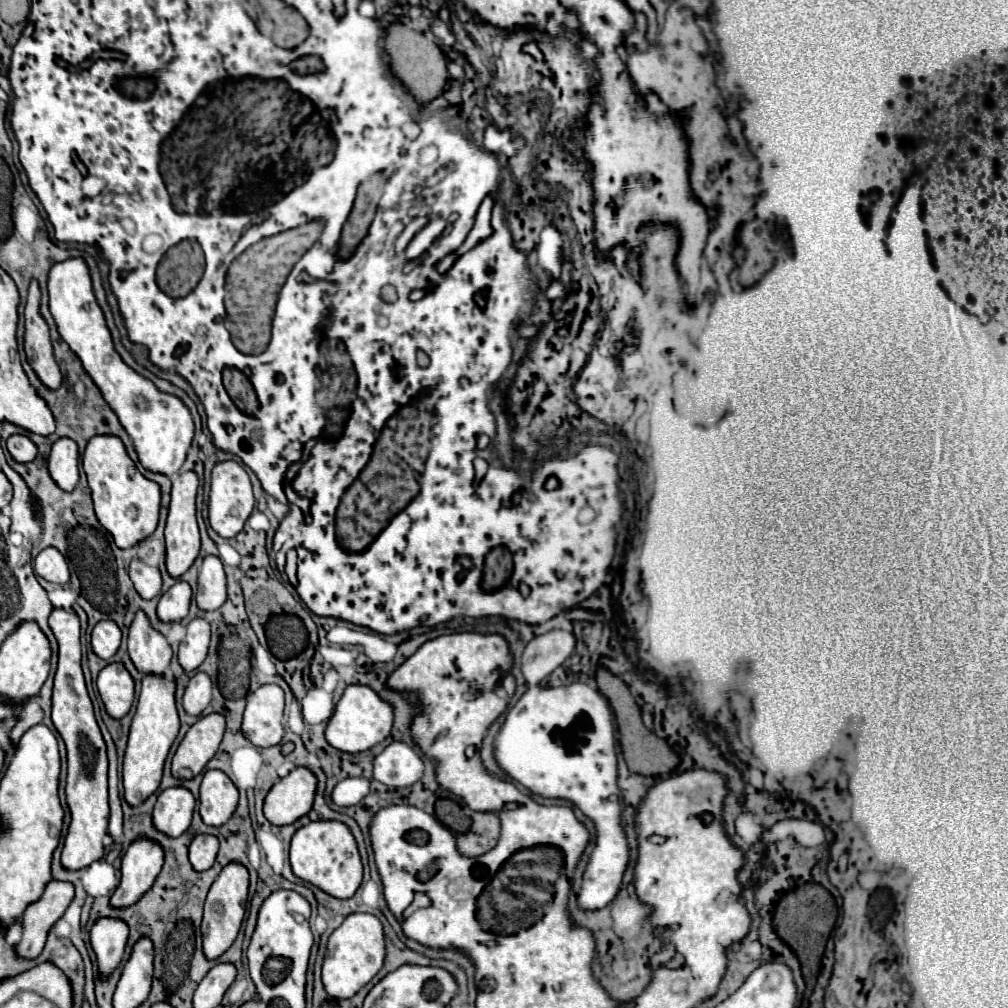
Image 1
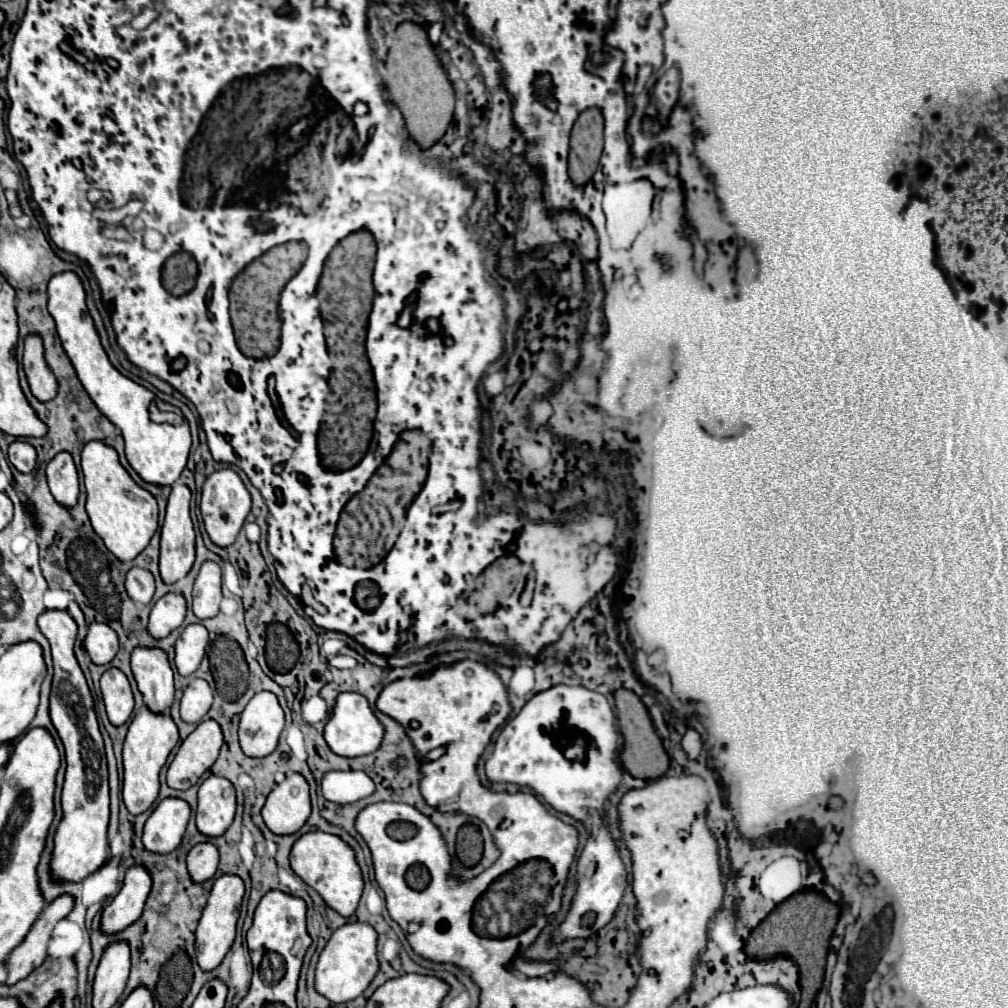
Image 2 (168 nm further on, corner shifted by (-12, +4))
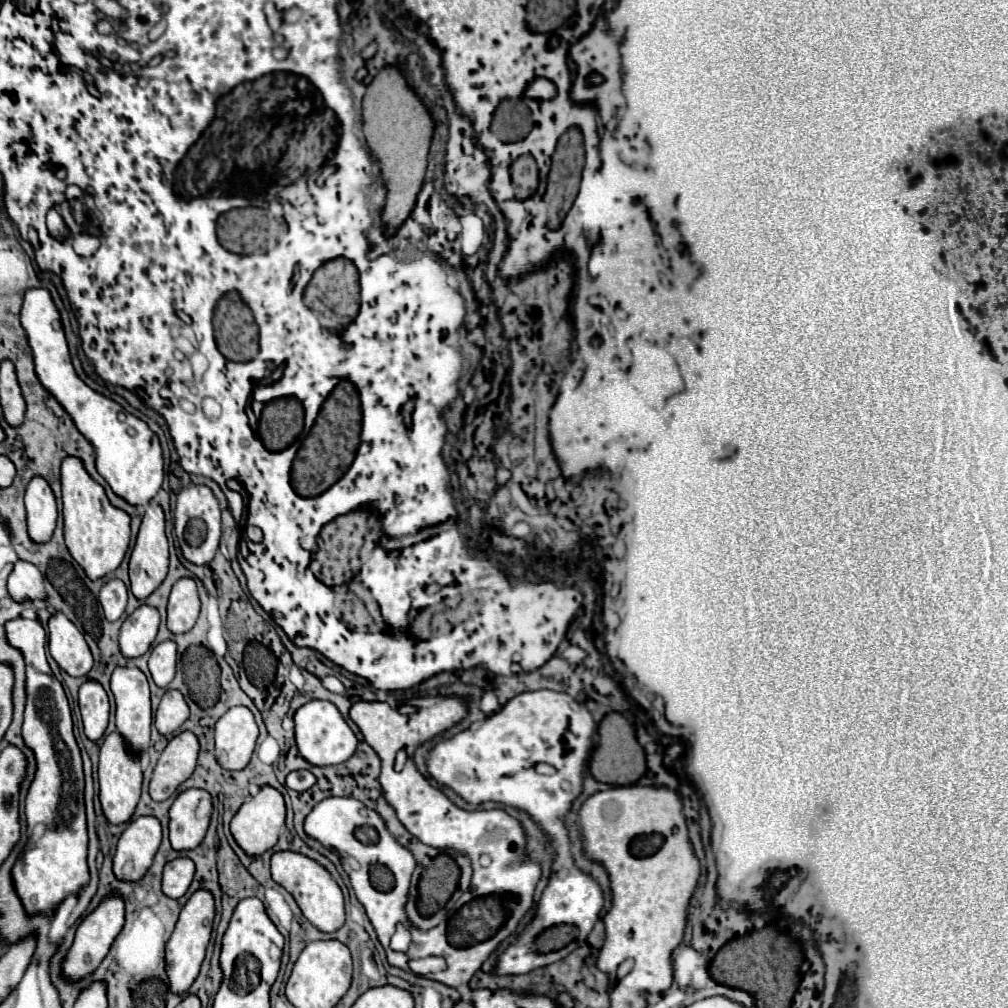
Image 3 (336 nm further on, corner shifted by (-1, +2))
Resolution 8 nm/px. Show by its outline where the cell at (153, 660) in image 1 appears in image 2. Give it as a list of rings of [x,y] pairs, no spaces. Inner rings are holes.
[[[136,647],[130,657],[130,667],[144,705],[152,713],[166,713],[174,701],[174,671],[166,653]]]

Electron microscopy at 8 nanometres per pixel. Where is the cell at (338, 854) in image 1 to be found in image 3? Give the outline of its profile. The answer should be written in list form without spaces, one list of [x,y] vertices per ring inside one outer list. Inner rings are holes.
[[[277,851],[271,857],[271,875],[273,879],[283,885],[301,907],[303,915],[321,931],[337,931],[345,923],[345,897],[337,881],[331,877],[331,873],[317,863],[315,859],[297,853],[297,851]]]

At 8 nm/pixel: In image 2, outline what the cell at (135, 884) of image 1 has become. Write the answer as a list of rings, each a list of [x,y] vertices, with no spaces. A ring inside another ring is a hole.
[[[140,865],[130,867],[126,871],[122,889],[112,899],[112,903],[102,911],[100,931],[104,935],[114,935],[124,931],[132,923],[136,923],[142,915],[146,897],[150,893],[150,885],[152,885],[152,879],[144,867]]]

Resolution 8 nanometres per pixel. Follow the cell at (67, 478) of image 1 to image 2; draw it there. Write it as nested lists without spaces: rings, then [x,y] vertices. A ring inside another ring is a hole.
[[[60,453],[46,467],[46,481],[56,503],[62,507],[74,507],[78,499],[78,473],[72,455]]]

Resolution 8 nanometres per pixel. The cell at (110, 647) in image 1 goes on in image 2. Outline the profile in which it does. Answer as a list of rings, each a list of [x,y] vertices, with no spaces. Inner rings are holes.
[[[90,623],[82,645],[92,663],[106,665],[118,653],[118,635],[106,623]]]

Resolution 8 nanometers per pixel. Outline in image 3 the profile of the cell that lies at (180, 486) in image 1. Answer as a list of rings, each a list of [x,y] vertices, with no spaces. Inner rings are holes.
[[[151,503],[145,509],[143,523],[141,523],[141,529],[137,535],[137,543],[131,553],[131,561],[129,561],[129,577],[131,577],[129,589],[131,589],[131,593],[143,601],[147,595],[151,595],[163,583],[163,579],[167,577],[167,571],[169,571],[169,541],[165,535],[165,513],[159,503]]]

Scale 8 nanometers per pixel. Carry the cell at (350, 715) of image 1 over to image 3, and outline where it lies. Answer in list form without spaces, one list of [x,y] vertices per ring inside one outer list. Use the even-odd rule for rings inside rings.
[[[313,699],[305,703],[303,707],[297,709],[295,713],[295,741],[299,755],[305,757],[309,763],[317,767],[327,767],[327,765],[339,765],[353,757],[357,751],[357,735],[345,721],[345,717],[339,713],[339,709],[331,701],[321,701]]]

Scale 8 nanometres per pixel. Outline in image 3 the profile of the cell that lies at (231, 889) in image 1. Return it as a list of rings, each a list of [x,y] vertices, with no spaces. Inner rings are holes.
[[[199,889],[195,891],[189,901],[185,903],[185,907],[181,909],[179,921],[175,925],[175,931],[167,943],[167,975],[169,975],[169,985],[171,991],[175,993],[185,993],[193,981],[199,975],[201,963],[205,959],[207,953],[207,945],[211,939],[211,931],[213,931],[213,919],[215,919],[215,897],[211,891],[207,889]]]

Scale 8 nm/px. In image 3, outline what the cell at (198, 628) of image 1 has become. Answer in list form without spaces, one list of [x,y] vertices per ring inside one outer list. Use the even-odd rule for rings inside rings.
[[[167,639],[151,651],[149,671],[159,687],[167,687],[177,671],[177,643]]]

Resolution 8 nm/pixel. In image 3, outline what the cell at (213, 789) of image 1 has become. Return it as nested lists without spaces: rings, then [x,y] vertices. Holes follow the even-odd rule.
[[[187,789],[179,793],[171,805],[169,817],[169,839],[173,849],[195,849],[205,839],[205,833],[211,823],[213,801],[211,793],[205,789]]]

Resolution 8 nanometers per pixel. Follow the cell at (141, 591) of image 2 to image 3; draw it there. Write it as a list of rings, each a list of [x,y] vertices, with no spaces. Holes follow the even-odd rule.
[[[111,579],[103,585],[99,593],[99,603],[103,605],[105,617],[109,621],[115,621],[123,615],[127,607],[127,597],[129,597],[129,587],[121,579]]]

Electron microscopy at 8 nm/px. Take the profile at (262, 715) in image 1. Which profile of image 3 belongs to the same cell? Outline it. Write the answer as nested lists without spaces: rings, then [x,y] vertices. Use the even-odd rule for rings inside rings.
[[[243,705],[231,707],[215,725],[215,755],[219,765],[231,771],[247,767],[257,737],[259,727],[253,713]]]

